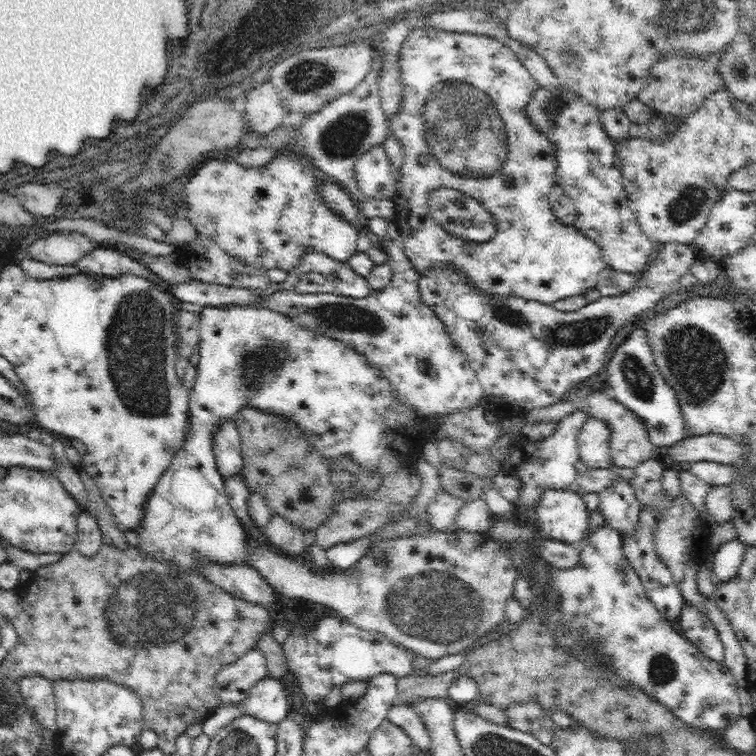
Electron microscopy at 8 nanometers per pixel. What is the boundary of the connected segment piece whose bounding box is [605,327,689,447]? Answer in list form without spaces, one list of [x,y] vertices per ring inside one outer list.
[[[644,327],[630,331],[630,336],[618,346],[605,368],[608,368],[606,376],[610,380],[611,395],[642,419],[654,446],[672,446],[689,435],[676,393],[657,370]]]

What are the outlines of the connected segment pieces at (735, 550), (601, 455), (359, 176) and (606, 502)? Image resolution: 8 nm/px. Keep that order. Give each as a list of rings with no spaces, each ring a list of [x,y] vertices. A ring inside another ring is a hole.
[[[736,538],[721,544],[720,548],[714,552],[712,571],[720,582],[728,582],[738,574],[746,548],[747,546]]]
[[[588,417],[577,438],[578,458],[588,468],[606,468],[612,464],[610,452],[610,429],[603,420]]]
[[[374,146],[366,154],[358,156],[353,169],[359,189],[364,196],[382,200],[382,198],[392,199],[396,195],[396,173],[390,167],[383,146]]]
[[[614,479],[611,486],[597,493],[598,509],[606,526],[609,526],[617,536],[626,537],[635,531],[642,503],[636,498],[632,481]]]

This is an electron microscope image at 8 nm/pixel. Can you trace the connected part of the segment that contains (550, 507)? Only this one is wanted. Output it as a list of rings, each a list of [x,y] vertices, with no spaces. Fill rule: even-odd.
[[[548,488],[542,494],[540,502],[536,504],[535,512],[538,523],[542,531],[548,533],[550,538],[568,543],[580,543],[584,537],[588,536],[586,530],[589,528],[589,512],[583,497],[578,495],[573,488],[553,490]]]

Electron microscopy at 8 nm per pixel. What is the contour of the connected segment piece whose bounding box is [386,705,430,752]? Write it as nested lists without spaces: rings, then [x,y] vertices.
[[[394,705],[386,715],[392,723],[406,731],[408,737],[414,741],[419,750],[430,751],[428,727],[424,725],[424,721],[422,721],[416,708],[410,705]]]

